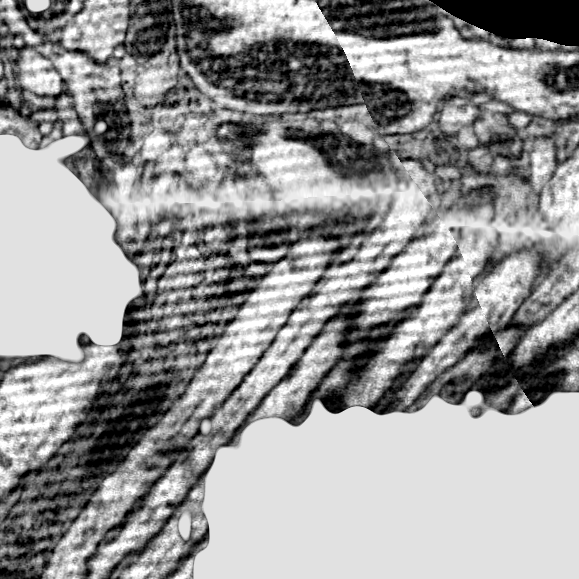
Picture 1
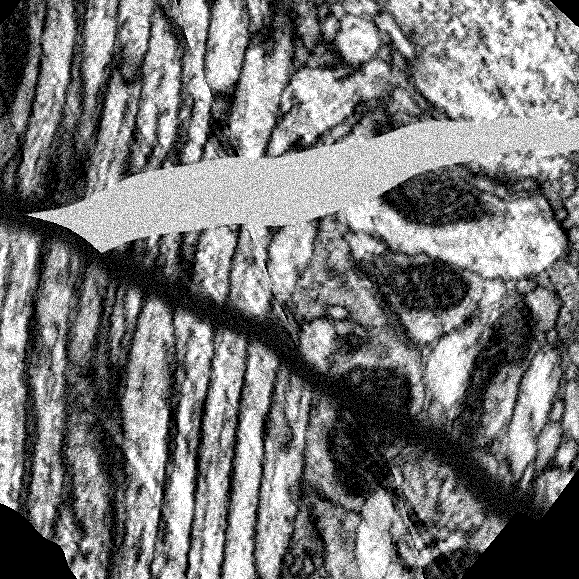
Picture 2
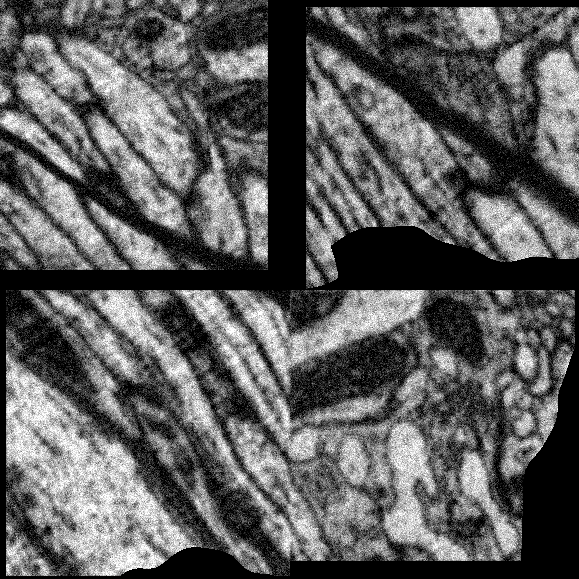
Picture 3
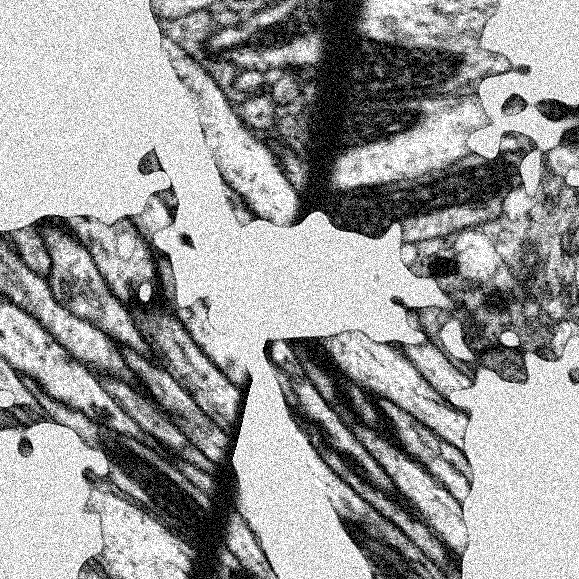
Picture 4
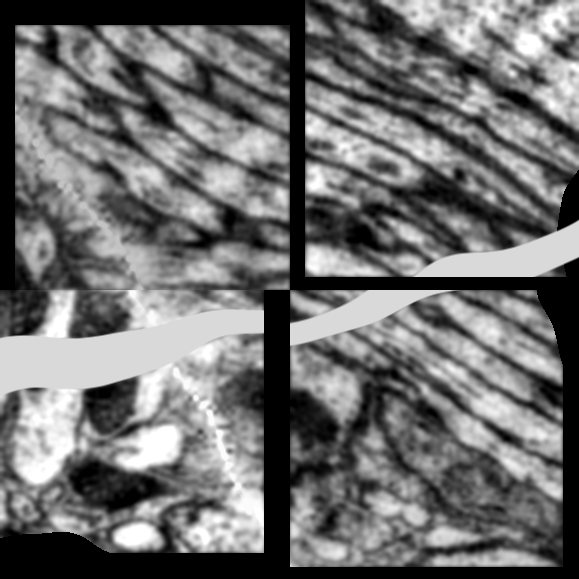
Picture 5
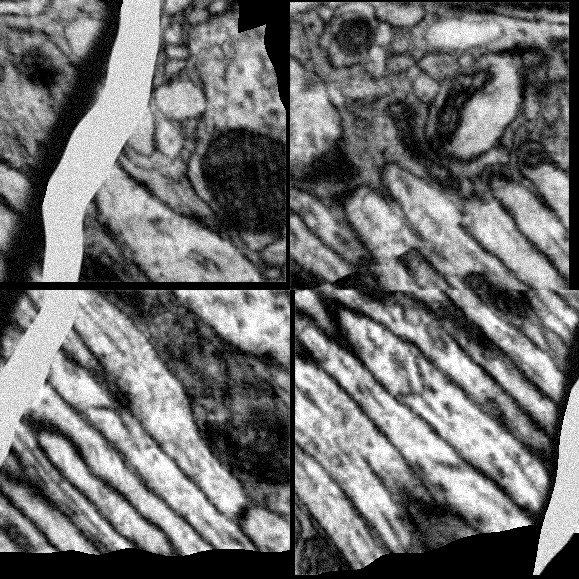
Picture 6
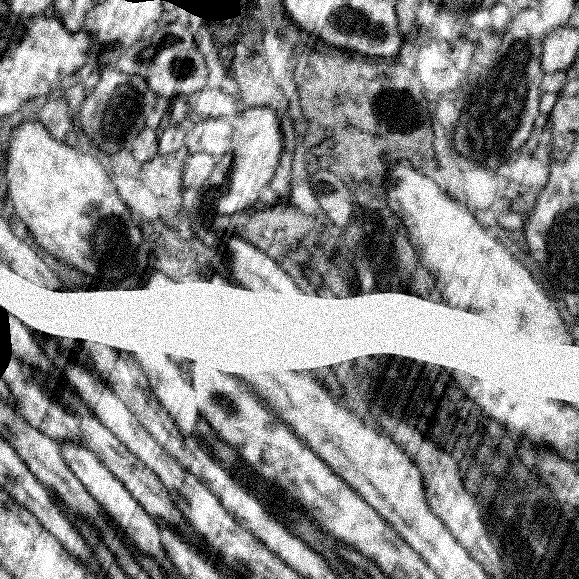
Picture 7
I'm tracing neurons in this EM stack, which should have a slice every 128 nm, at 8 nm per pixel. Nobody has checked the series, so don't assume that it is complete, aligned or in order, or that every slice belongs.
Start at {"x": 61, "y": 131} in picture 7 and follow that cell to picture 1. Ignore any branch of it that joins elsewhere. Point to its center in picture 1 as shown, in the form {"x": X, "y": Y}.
{"x": 567, "y": 136}

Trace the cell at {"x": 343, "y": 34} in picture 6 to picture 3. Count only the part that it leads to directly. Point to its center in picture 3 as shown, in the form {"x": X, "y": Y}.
{"x": 110, "y": 0}

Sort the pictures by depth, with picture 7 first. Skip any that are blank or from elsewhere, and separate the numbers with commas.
7, 6, 1, 4, 3, 5, 2

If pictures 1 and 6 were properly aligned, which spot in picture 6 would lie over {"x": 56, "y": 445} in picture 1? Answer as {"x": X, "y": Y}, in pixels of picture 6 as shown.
{"x": 213, "y": 330}

